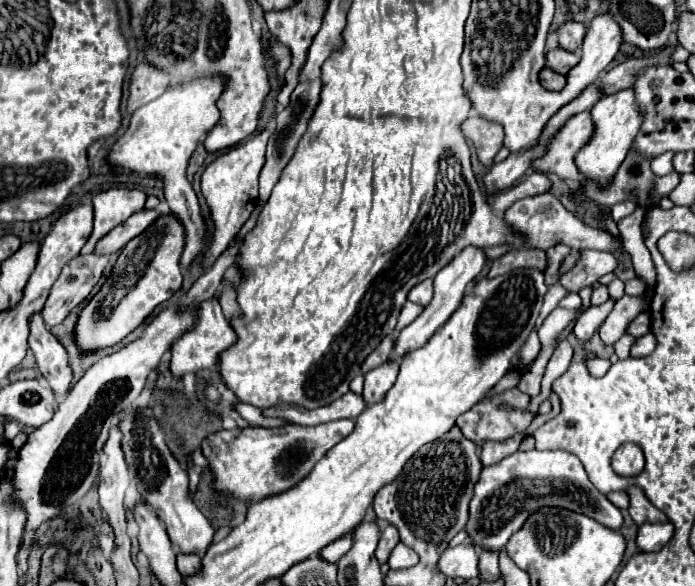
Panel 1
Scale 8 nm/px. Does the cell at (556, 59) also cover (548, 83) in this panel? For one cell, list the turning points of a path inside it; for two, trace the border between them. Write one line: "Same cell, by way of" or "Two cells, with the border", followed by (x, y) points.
Two cells, with the border (546, 66), (550, 67), (552, 70), (555, 70), (556, 72), (559, 72), (560, 74), (567, 75)

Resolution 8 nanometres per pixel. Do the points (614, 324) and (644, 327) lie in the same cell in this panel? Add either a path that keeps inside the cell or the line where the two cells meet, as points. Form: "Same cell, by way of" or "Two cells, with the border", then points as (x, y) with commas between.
Two cells, with the border (627, 334), (627, 328), (629, 324), (639, 314), (643, 312), (649, 312)

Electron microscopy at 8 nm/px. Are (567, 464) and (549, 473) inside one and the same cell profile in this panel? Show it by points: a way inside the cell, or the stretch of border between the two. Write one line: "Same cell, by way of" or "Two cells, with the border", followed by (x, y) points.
Same cell, by way of (558, 471)

